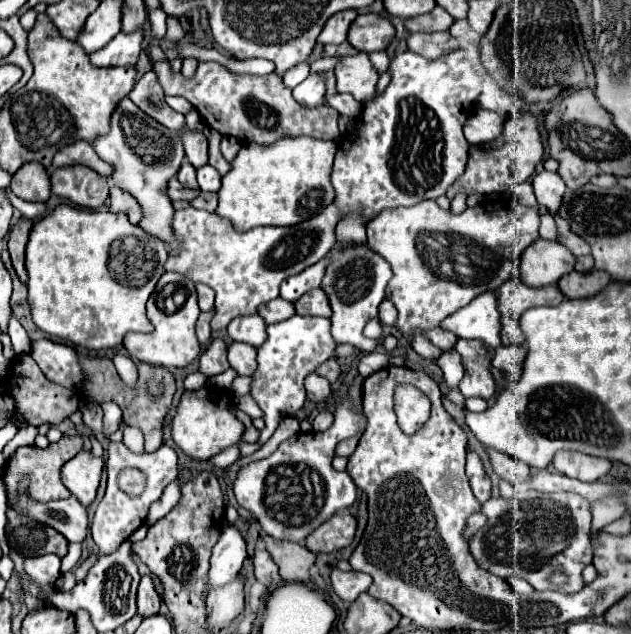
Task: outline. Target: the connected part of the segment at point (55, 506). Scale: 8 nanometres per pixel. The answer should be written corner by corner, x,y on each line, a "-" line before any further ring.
22,479
16,491
18,505
24,515
54,527
58,533
62,533
68,541
84,541
88,533
88,515
82,503
76,497
68,497
62,501
48,501
38,503
28,497
28,481

